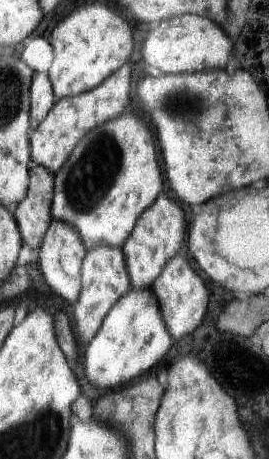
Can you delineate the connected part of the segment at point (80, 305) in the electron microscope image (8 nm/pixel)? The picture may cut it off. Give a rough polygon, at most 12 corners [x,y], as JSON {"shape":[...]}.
{"shape":[[122,249],[87,250],[73,316],[85,348],[131,290]]}

